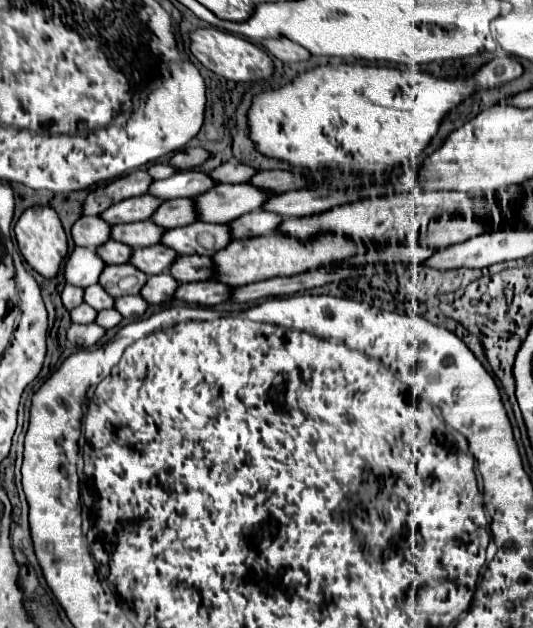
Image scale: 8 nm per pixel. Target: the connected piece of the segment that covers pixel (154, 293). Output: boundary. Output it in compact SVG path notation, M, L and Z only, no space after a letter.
M168 273L154 275L154 277L148 277L148 283L140 291L140 295L148 303L166 303L166 301L174 299L174 293L176 293L178 285L180 283L174 281L174 277L168 277Z

